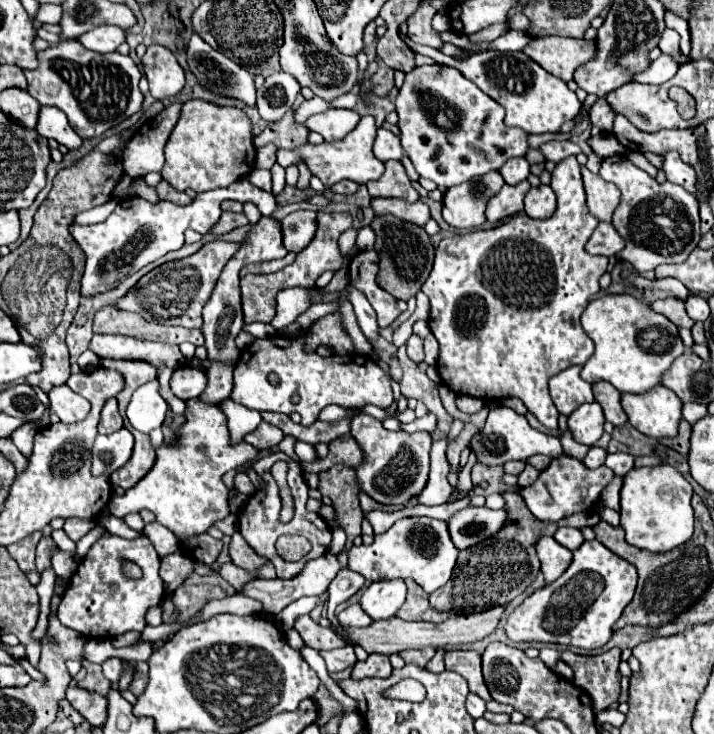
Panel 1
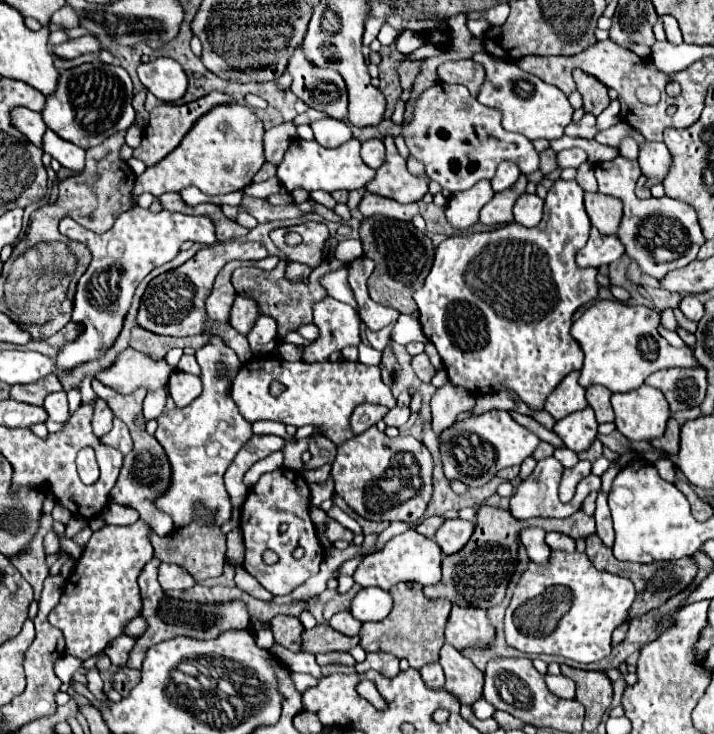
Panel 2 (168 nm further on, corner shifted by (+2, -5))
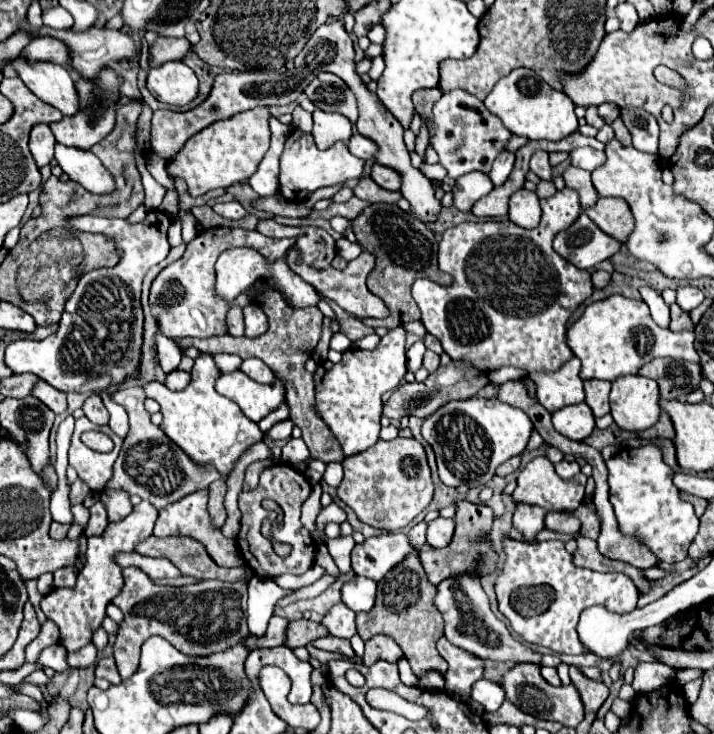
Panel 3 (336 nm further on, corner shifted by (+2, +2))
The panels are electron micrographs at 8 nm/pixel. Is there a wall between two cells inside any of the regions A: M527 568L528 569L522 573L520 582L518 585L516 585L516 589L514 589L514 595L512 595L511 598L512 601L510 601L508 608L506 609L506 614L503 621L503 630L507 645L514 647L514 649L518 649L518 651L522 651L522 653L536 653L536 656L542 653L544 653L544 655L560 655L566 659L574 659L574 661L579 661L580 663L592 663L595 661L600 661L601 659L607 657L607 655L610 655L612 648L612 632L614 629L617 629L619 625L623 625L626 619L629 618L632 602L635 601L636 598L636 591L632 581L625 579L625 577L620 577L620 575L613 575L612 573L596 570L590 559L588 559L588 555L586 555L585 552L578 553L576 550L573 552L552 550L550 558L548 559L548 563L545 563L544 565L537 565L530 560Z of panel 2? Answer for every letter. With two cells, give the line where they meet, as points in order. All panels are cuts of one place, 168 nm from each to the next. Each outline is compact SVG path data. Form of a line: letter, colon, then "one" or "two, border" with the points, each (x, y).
A: one

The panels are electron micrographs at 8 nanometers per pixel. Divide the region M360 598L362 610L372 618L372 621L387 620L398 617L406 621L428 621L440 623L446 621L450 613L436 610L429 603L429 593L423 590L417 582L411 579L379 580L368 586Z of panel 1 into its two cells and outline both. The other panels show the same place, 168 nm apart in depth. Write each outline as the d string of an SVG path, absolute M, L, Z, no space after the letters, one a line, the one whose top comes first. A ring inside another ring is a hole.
M404 579L379 580L368 586L360 598L362 610L372 621L395 618L407 597Z
M407 579L407 597L404 605L397 610L396 617L406 621L428 621L440 623L446 621L450 613L436 610L429 603L429 593L423 590L417 582Z

